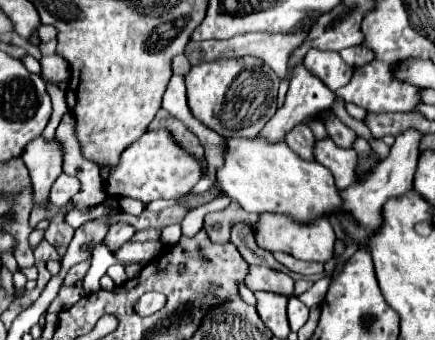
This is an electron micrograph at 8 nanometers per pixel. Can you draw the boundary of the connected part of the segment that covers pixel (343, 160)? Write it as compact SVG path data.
M325 139L325 141L317 141L315 153L317 153L317 161L333 173L335 185L341 191L357 181L357 177L359 177L357 165L359 163L357 163L355 151L341 151L331 139Z

